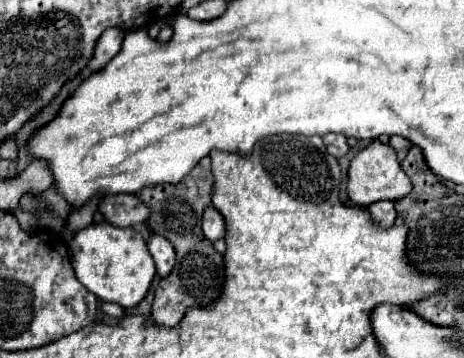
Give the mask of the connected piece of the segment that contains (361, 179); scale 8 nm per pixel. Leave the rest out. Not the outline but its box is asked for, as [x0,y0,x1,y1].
[346,139,412,207]

